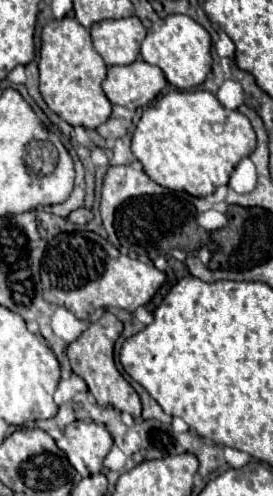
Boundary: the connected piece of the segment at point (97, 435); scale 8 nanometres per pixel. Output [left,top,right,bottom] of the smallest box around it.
[58,420,114,476]

